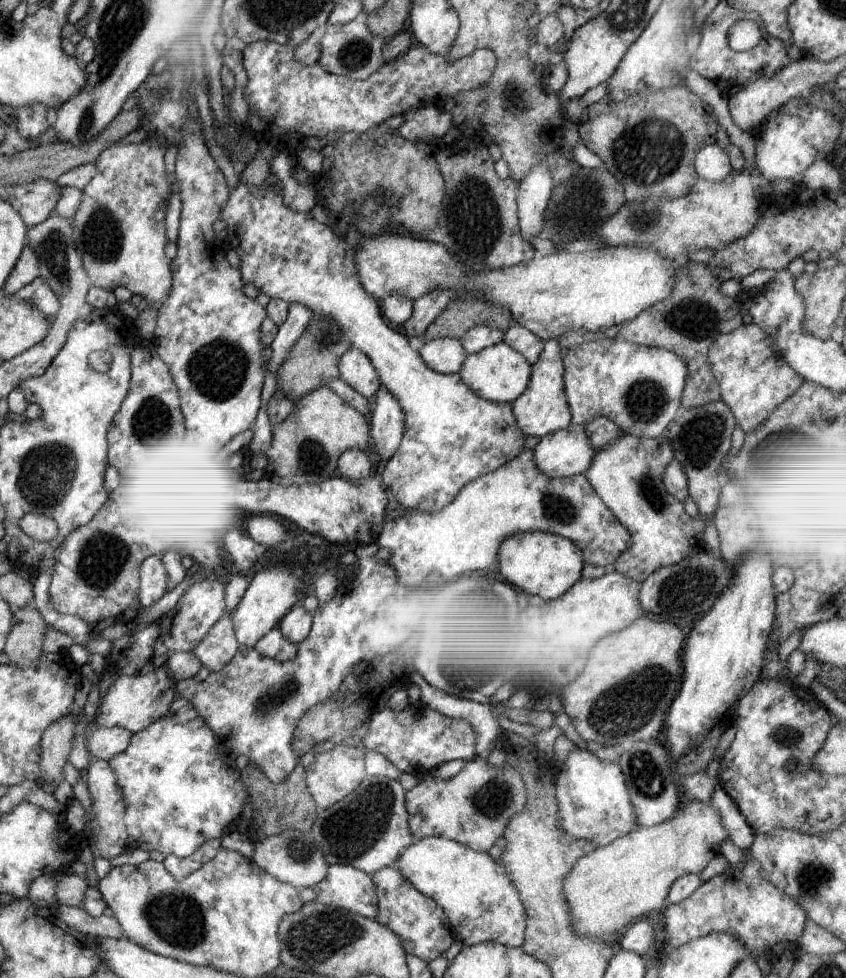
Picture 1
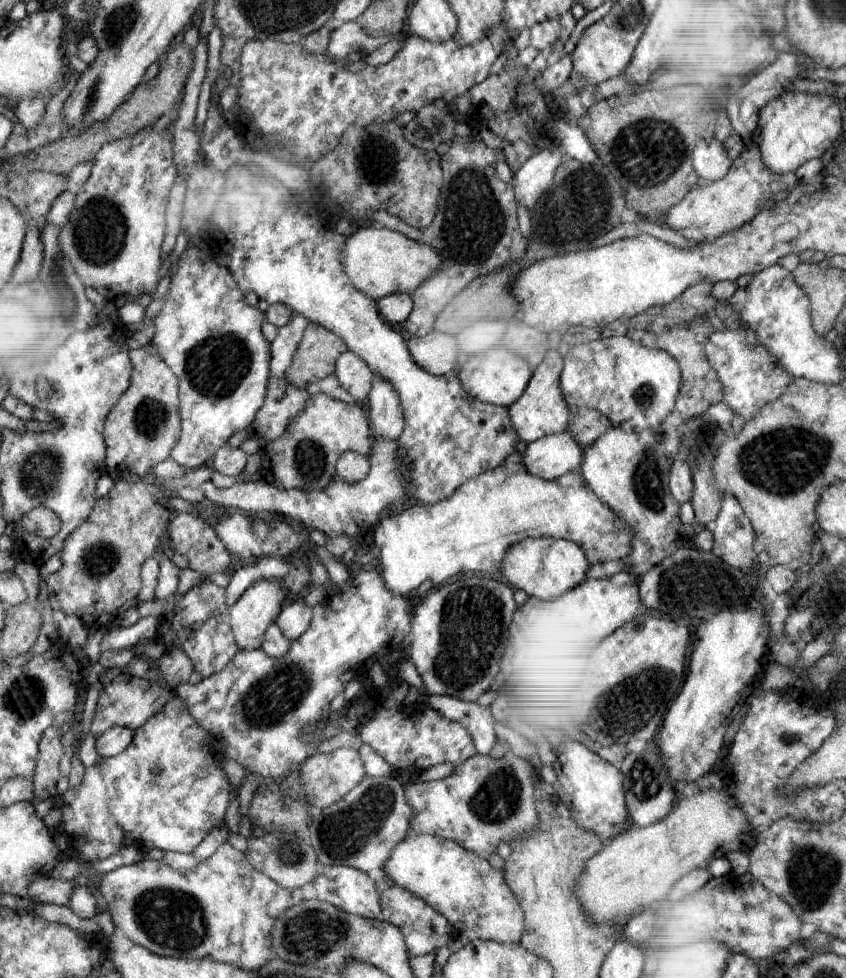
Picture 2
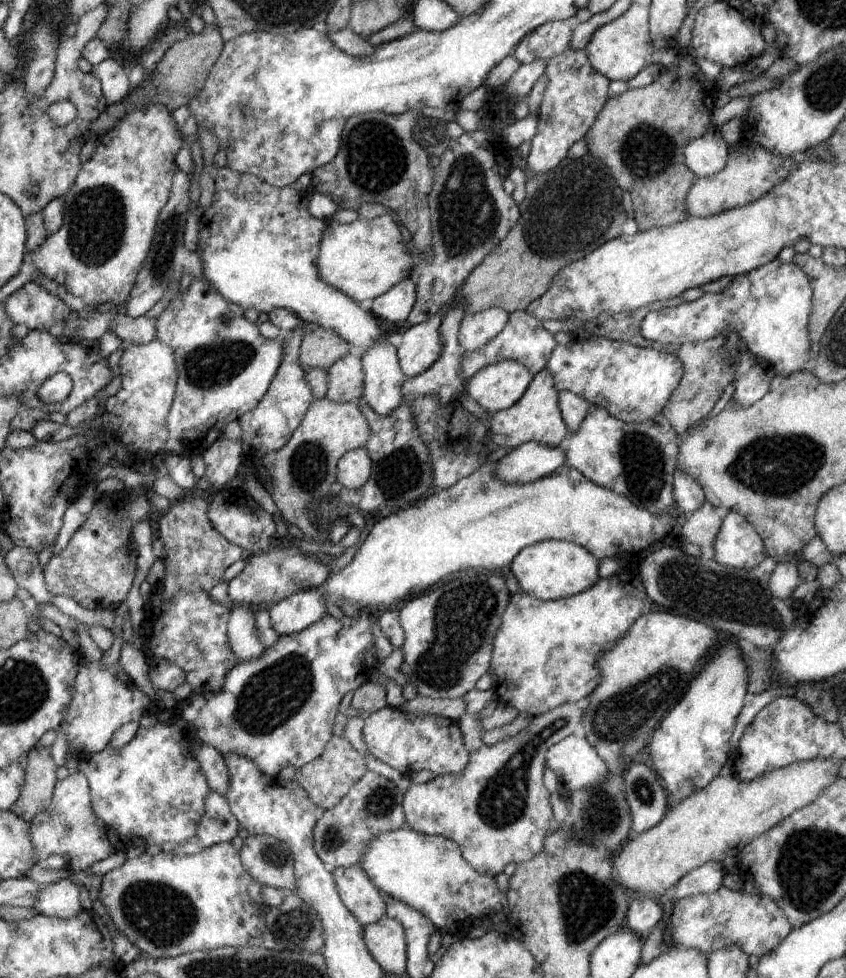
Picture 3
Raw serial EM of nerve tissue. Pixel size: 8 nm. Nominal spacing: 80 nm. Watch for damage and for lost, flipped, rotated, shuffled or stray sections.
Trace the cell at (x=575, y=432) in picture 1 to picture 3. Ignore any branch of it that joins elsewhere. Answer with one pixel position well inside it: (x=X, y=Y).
(x=534, y=461)

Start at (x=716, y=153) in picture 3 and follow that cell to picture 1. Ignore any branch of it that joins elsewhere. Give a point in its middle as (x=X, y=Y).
(x=712, y=164)

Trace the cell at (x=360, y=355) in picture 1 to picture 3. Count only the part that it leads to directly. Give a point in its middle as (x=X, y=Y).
(x=346, y=379)

